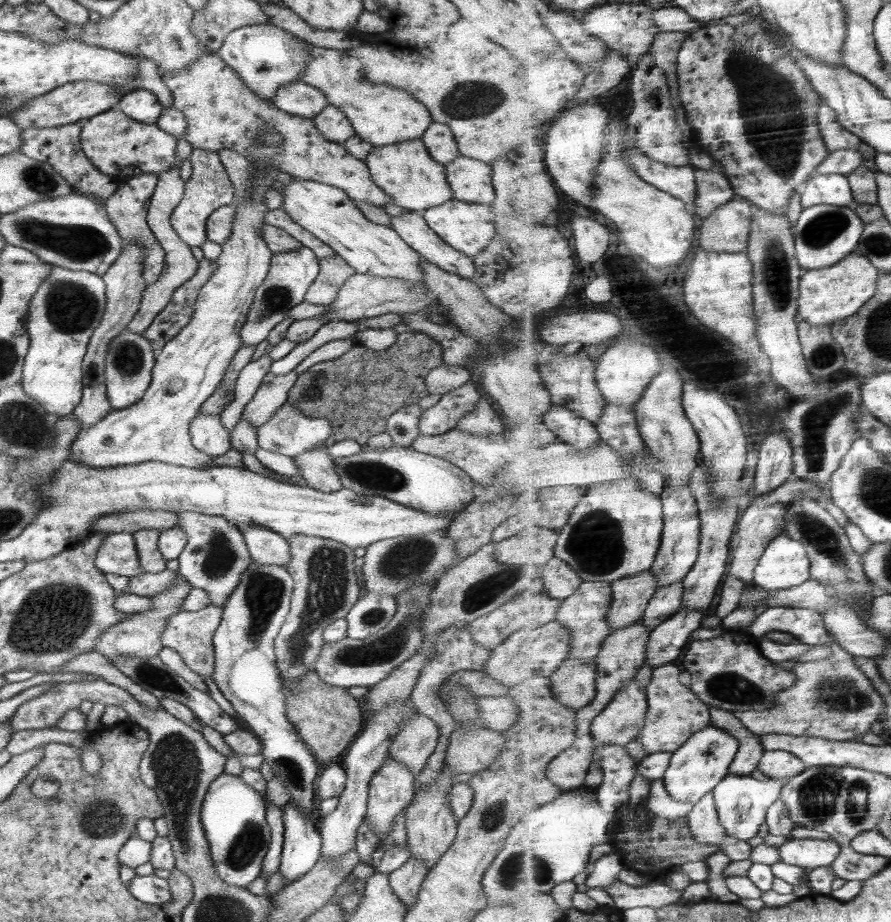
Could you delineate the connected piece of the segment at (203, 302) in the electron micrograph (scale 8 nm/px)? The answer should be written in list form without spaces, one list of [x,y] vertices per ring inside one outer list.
[[[267,130],[256,141],[250,160],[253,164],[253,190],[241,200],[234,200],[237,206],[234,225],[230,238],[221,244],[222,252],[216,260],[218,268],[199,290],[190,322],[156,356],[152,381],[144,397],[132,406],[112,409],[100,422],[82,428],[70,447],[68,460],[93,468],[144,462],[164,462],[194,470],[216,467],[212,465],[216,458],[200,453],[191,443],[189,426],[202,404],[213,397],[230,361],[242,347],[242,323],[246,322],[257,288],[268,276],[273,252],[265,243],[261,230],[265,225],[265,212],[269,211],[264,194],[274,179],[268,179],[262,168],[277,169],[273,168],[271,160],[281,151],[282,142],[284,139],[275,130]]]

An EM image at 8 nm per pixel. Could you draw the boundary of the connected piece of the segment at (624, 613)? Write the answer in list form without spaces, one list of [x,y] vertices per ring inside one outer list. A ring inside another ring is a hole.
[[[653,570],[614,582],[614,604],[609,614],[611,629],[620,630],[642,621],[659,588]]]

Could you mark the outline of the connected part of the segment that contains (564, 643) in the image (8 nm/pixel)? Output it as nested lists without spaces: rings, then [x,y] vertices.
[[[555,620],[538,629],[522,629],[511,634],[490,653],[490,658],[484,663],[482,672],[497,680],[504,686],[516,686],[529,677],[552,676],[565,664],[565,660],[573,650],[573,630],[565,623]]]

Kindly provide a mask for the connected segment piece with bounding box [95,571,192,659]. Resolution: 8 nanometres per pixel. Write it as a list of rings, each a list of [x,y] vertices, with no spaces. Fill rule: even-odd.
[[[176,571],[177,576],[175,584],[168,590],[154,594],[154,597],[148,597],[152,602],[151,610],[143,610],[130,615],[129,618],[118,622],[114,626],[100,635],[100,638],[95,642],[95,652],[103,654],[110,658],[116,658],[121,654],[124,656],[135,656],[136,658],[154,658],[159,656],[163,644],[161,641],[163,630],[165,629],[169,616],[182,611],[182,604],[186,600],[186,596],[192,590],[192,585]]]

